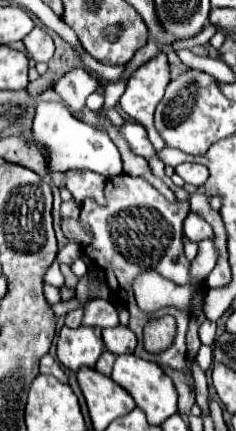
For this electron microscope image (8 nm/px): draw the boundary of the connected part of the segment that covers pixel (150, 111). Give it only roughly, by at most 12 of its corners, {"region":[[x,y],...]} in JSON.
{"region":[[164,53],[132,73],[120,107],[148,129],[170,83]]}

